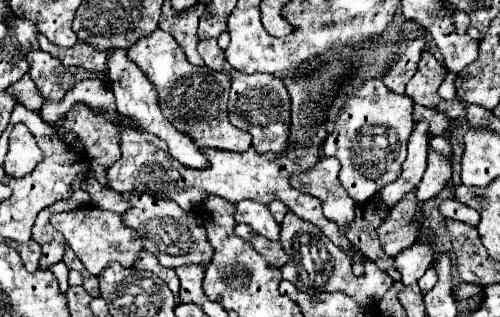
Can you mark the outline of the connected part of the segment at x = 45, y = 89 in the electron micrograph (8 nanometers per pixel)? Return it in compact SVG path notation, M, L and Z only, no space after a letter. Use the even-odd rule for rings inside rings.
M41 49L31 51L31 55L27 55L27 63L29 63L29 75L39 87L39 93L49 101L63 99L65 93L79 81L85 79L107 81L107 73L95 75L95 71L83 71L83 67L63 67L59 59L43 53Z

